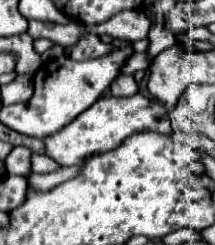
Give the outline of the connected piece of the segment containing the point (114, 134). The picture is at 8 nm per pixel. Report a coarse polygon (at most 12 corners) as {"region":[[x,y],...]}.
{"region":[[101,96],[43,138],[59,166],[115,150],[141,130],[171,132],[161,102]]}

